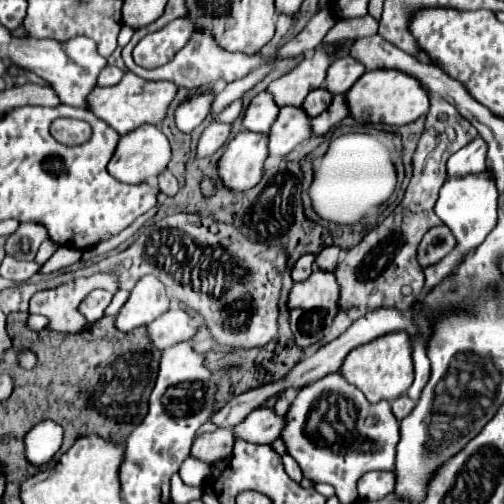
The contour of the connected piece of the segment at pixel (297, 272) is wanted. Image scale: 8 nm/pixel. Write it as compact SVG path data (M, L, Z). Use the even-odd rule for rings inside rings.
M302 255L294 267L290 269L290 277L292 281L304 281L310 273L312 273L312 263L314 263L314 255Z

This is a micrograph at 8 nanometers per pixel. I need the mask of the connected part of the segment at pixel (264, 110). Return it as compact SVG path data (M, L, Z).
M264 91L256 95L246 107L244 117L242 117L242 129L254 131L254 133L268 133L276 115L278 115L278 107L274 99L270 93Z

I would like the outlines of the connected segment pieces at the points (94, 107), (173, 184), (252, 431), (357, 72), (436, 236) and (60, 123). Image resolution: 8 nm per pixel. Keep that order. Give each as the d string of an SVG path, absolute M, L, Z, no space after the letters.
M128 71L118 85L92 89L86 103L88 103L88 109L96 117L100 117L104 123L108 123L112 129L116 129L116 133L124 135L124 133L134 131L142 123L158 125L164 119L166 109L168 109L170 101L174 99L176 89L178 87L172 81L144 81L142 77Z
M166 169L160 177L158 177L158 187L160 187L160 191L164 193L164 195L176 195L176 191L178 191L178 181L176 181L176 177Z
M258 407L240 425L232 427L234 439L244 439L248 443L270 443L280 437L284 419L274 413L274 409Z
M342 57L336 59L326 73L326 81L324 87L332 93L332 95L344 95L354 83L356 79L364 73L364 67L352 59L352 57Z
M446 225L432 227L418 245L418 261L422 267L438 263L454 247L454 237Z
M56 119L50 127L50 133L66 145L80 145L90 137L90 125L74 119Z

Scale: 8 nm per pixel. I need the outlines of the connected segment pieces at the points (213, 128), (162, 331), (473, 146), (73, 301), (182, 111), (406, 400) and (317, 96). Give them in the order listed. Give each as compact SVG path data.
M210 123L200 139L198 139L198 145L196 145L196 157L202 159L202 157L208 157L212 153L216 153L224 141L228 139L228 133L230 133L230 125L220 125L220 123Z
M168 309L156 321L148 323L146 329L152 345L156 345L158 349L166 349L168 345L188 341L196 333L196 329L188 325L188 315L182 309Z
M476 137L464 149L448 159L448 177L464 177L468 173L482 173L486 169L486 143Z
M92 275L86 279L76 279L70 283L64 283L56 289L38 291L30 299L30 313L48 317L48 327L58 333L76 333L80 331L86 321L78 313L78 303L92 291L92 289L106 289L110 293L116 293L116 277L114 275Z
M200 95L194 99L188 99L184 103L180 103L174 111L174 123L182 133L190 133L194 127L198 127L204 117L210 111L210 103L212 103L214 95Z
M402 395L402 397L398 397L398 399L392 401L392 413L396 415L398 421L402 421L406 415L410 415L410 411L414 407L416 407L416 403L410 397L406 397L406 395Z
M320 87L320 89L314 89L314 91L306 97L302 109L308 111L310 117L316 117L316 115L324 113L330 103L332 103L332 95L330 95L324 87Z

